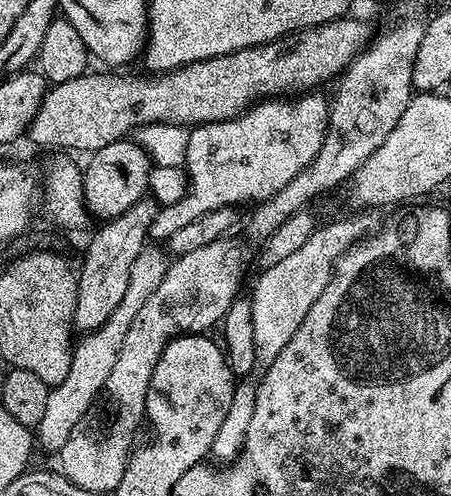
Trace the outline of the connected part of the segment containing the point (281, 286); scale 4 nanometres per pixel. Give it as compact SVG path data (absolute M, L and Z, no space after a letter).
M355 212L352 218L339 218L324 226L323 223L316 225L314 232L305 240L305 244L301 244L301 248L297 248L297 252L262 271L263 275L255 282L255 291L249 294L256 367L269 367L277 356L281 356L281 348L293 340L297 328L301 328L301 320L309 316L309 308L313 308L317 296L325 292L325 284L329 284L331 273L344 252L376 229L377 221L371 214L374 213Z

